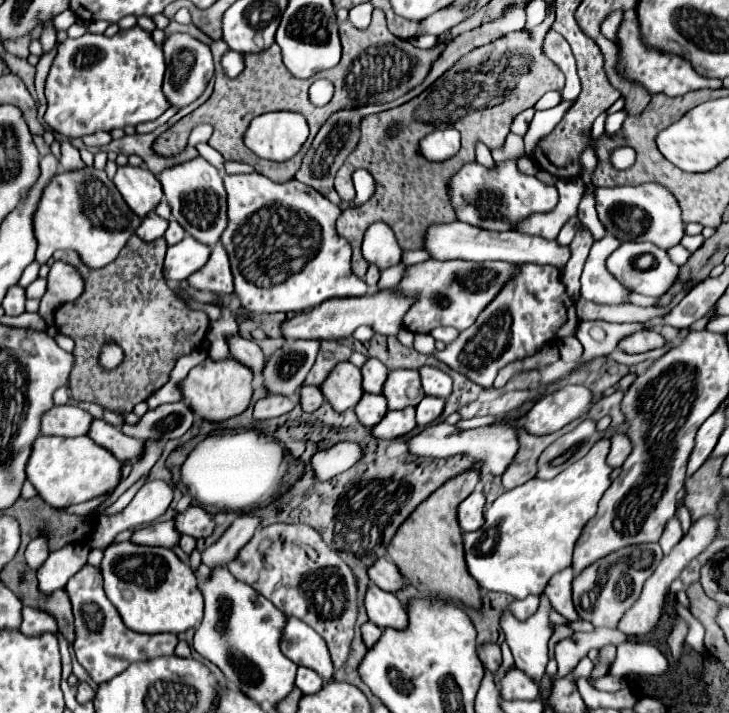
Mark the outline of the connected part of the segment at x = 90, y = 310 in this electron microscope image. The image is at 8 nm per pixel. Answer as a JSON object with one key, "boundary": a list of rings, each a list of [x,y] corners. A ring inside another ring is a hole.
{"boundary":[[[132,236],[120,250],[118,258],[104,268],[88,268],[74,250],[58,250],[54,254],[54,260],[64,260],[76,266],[86,280],[84,294],[78,300],[68,302],[60,310],[56,310],[58,332],[70,336],[76,342],[74,348],[76,364],[70,374],[70,396],[76,402],[94,402],[118,414],[132,412],[132,408],[138,402],[146,402],[156,390],[160,390],[168,382],[168,374],[172,372],[176,360],[196,350],[206,338],[210,326],[208,316],[204,312],[190,310],[180,298],[176,298],[162,276],[162,262],[166,248],[168,244],[164,242],[164,238],[158,238],[156,242],[142,242],[138,236]],[[106,342],[116,342],[126,354],[126,358],[114,370],[104,370],[100,366],[100,348]]]}

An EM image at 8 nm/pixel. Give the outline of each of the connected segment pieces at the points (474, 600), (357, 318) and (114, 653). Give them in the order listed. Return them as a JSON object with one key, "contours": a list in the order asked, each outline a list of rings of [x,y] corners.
{"contours":[[[[474,462],[470,470],[446,480],[438,490],[434,490],[434,494],[430,494],[422,502],[422,506],[418,506],[406,518],[406,522],[402,522],[390,546],[386,546],[390,560],[398,566],[400,574],[408,578],[414,588],[418,588],[420,592],[430,590],[432,594],[438,594],[442,598],[462,600],[464,604],[474,608],[480,606],[480,588],[470,578],[466,562],[462,558],[462,530],[458,526],[456,508],[464,498],[474,492],[480,478],[480,466]]],[[[394,290],[374,292],[374,294],[366,294],[362,298],[348,298],[348,300],[334,298],[334,300],[326,300],[324,304],[308,310],[308,312],[296,314],[290,320],[284,320],[282,322],[282,334],[284,334],[284,338],[330,340],[330,338],[346,338],[358,326],[364,326],[364,324],[374,328],[378,334],[398,334],[402,330],[402,316],[410,308],[410,302],[414,302],[414,300],[402,298]]],[[[84,566],[82,572],[74,574],[72,580],[66,584],[66,592],[70,594],[74,620],[76,620],[76,638],[74,638],[74,652],[78,662],[86,668],[94,682],[106,682],[114,676],[122,674],[132,662],[158,658],[158,656],[172,656],[178,644],[174,634],[138,634],[128,630],[114,608],[114,604],[106,598],[102,588],[102,574],[94,566]]]]}

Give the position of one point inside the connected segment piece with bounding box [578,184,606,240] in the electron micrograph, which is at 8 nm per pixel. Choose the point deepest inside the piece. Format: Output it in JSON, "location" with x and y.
{"location":[588,216]}

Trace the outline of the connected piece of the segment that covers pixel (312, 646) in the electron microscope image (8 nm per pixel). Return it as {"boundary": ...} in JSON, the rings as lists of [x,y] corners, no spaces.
{"boundary":[[[288,618],[282,632],[280,648],[294,664],[316,670],[324,682],[332,680],[334,666],[330,662],[326,642],[322,642],[322,636],[314,632],[306,622],[298,618]]]}

